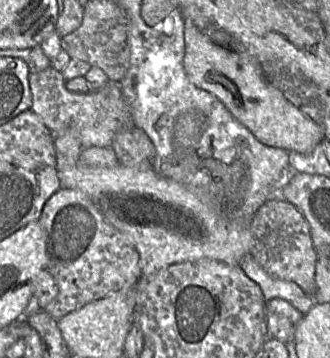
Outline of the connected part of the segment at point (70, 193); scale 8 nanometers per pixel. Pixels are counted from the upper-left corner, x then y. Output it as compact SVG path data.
M60 188L45 203L39 221L46 235L46 269L53 275L58 287L55 298L42 310L55 320L92 301L135 286L141 278L139 254L133 242L104 218L82 191Z

